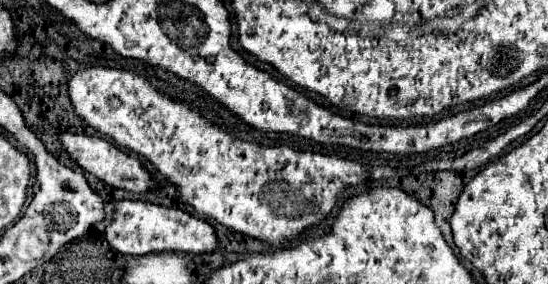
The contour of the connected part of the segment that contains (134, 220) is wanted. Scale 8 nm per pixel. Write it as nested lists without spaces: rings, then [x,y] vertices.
[[[115,201],[113,221],[105,227],[109,245],[125,255],[145,255],[153,251],[193,251],[205,253],[217,247],[217,237],[207,221],[201,221],[177,207],[163,207],[149,201]]]

